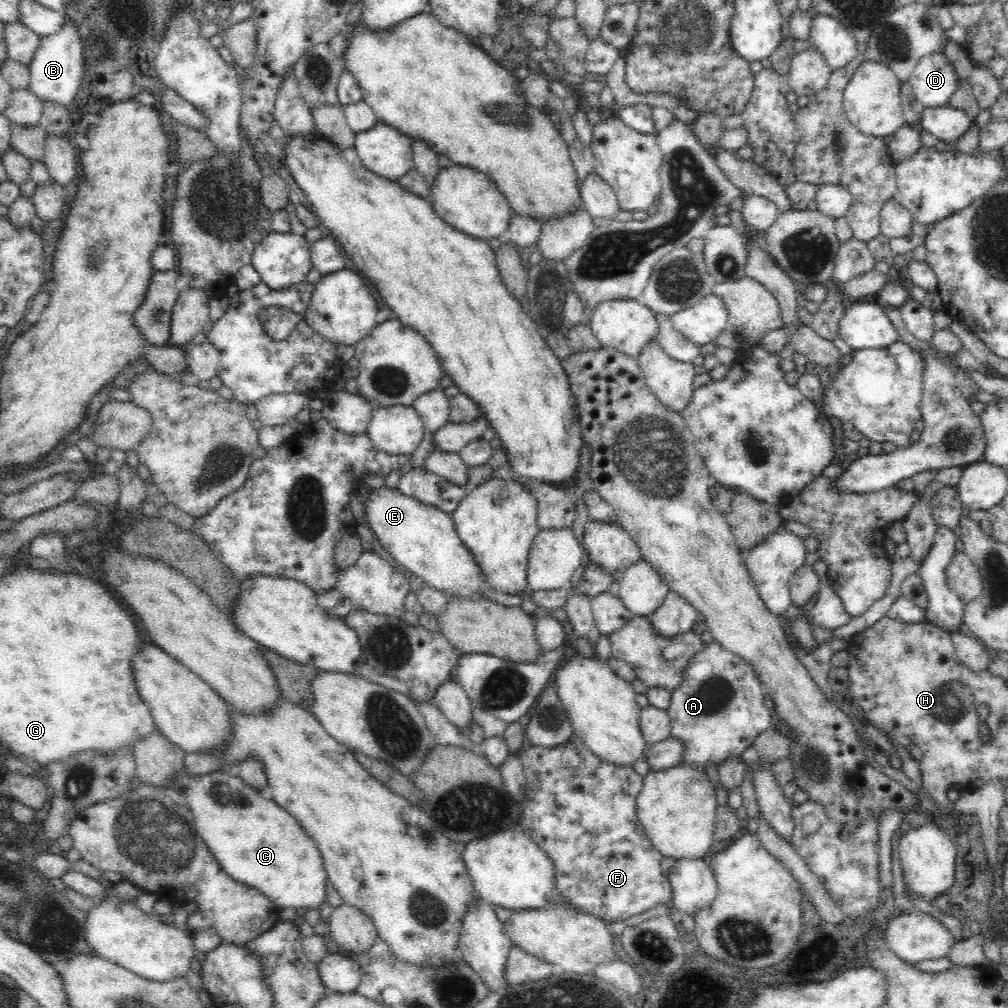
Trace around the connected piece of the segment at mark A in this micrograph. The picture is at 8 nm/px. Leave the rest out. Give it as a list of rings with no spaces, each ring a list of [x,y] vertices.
[[[713,640],[706,643],[686,664],[683,679],[671,691],[667,708],[670,715],[671,736],[686,745],[684,763],[702,767],[708,762],[718,766],[729,756],[738,756],[760,732],[776,730],[771,706],[765,702],[762,681],[754,665]]]

